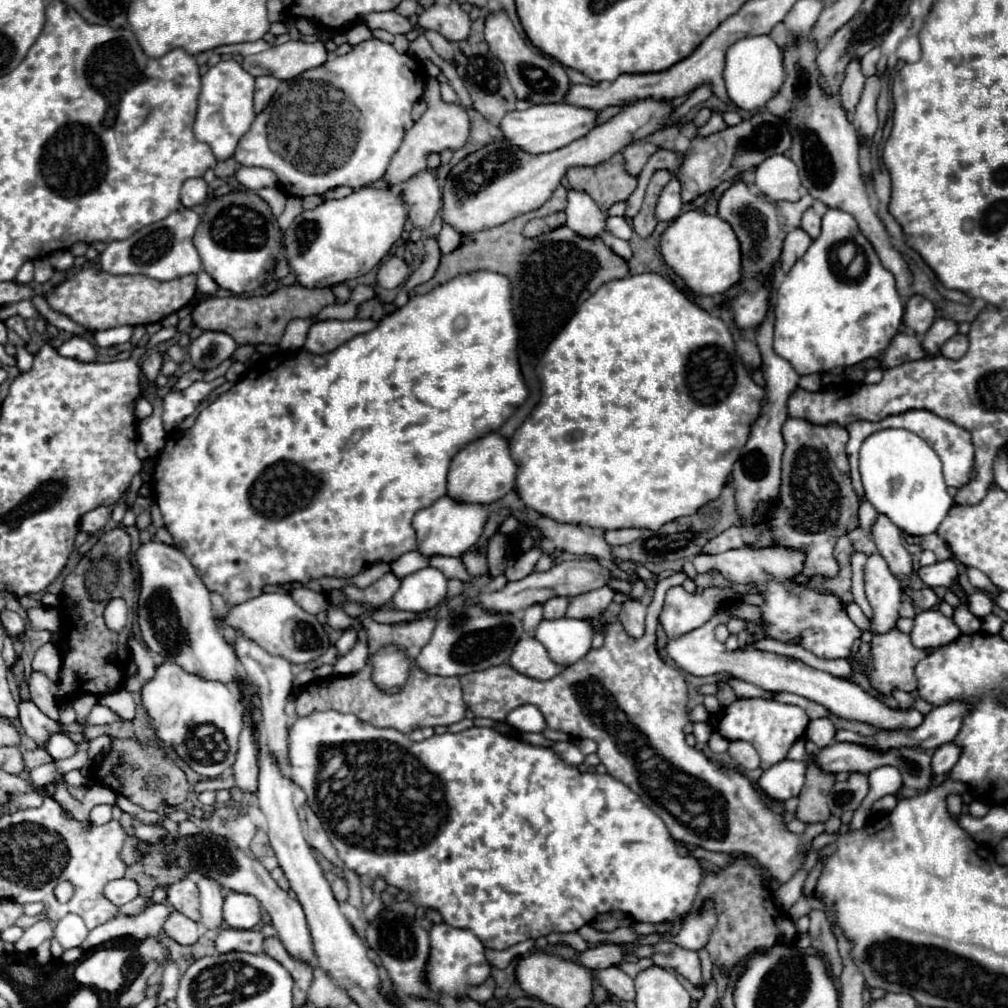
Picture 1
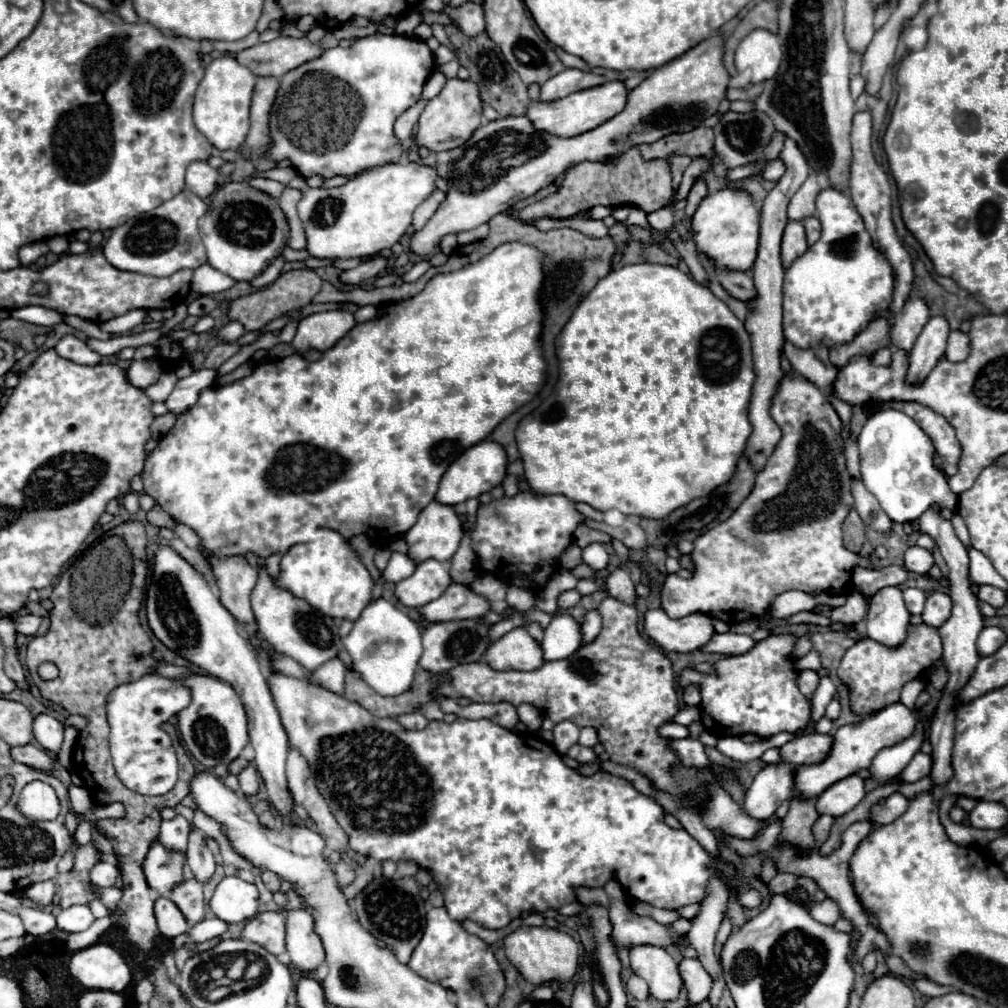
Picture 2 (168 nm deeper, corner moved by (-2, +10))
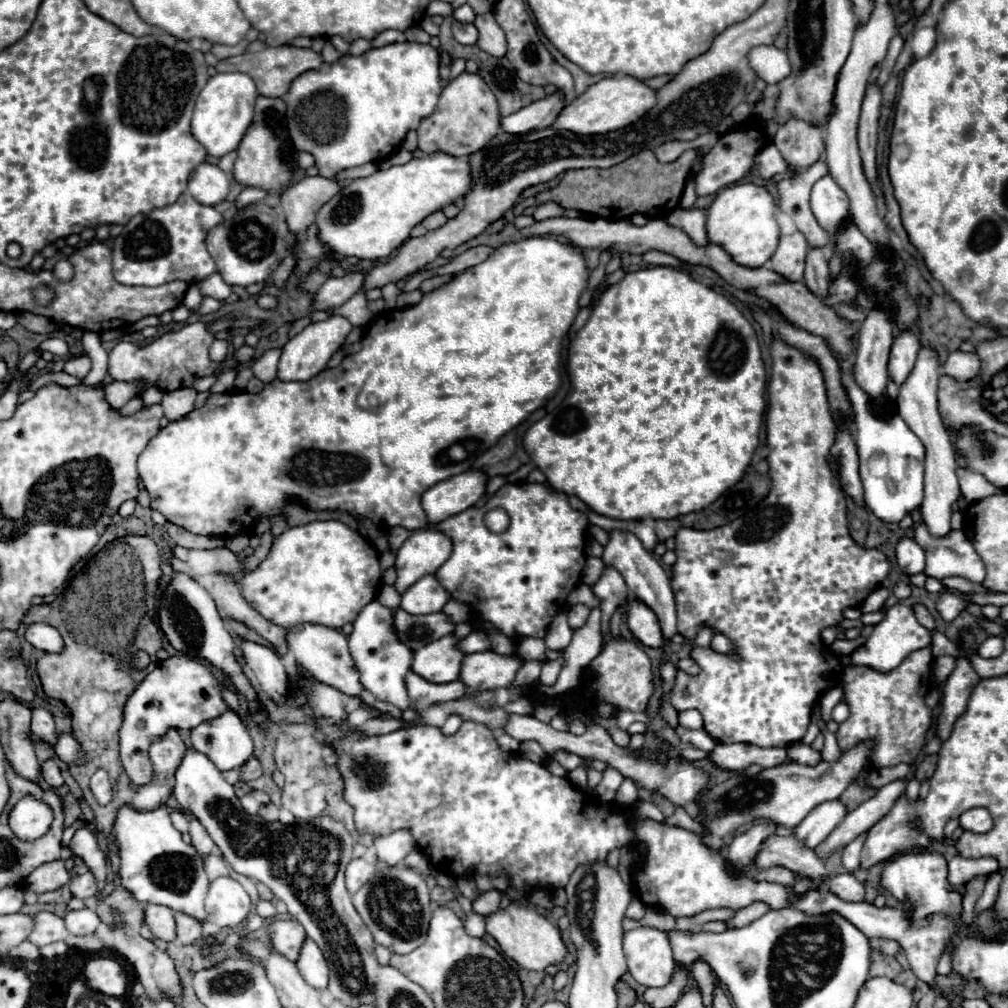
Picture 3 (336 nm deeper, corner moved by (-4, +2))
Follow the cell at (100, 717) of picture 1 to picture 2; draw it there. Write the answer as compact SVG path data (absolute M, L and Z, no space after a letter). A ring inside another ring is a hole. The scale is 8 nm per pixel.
M157 672L145 674L143 678L139 678L135 682L121 684L109 694L107 718L109 718L109 728L111 728L111 734L109 734L111 756L113 756L113 764L115 764L119 780L129 790L135 790L139 794L157 796L157 794L167 794L175 786L175 782L177 782L177 758L175 758L175 748L171 746L171 738L163 730L163 724L169 722L173 716L177 716L183 708L187 708L189 702L191 702L191 690L185 684L181 684L181 680L167 678L167 676L157 674Z

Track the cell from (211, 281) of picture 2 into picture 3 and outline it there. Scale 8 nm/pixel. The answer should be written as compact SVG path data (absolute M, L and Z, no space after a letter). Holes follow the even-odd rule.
M217 272L207 276L207 278L203 278L203 280L199 280L197 286L199 286L203 296L211 296L215 300L225 300L231 294L231 286L225 284L223 278Z

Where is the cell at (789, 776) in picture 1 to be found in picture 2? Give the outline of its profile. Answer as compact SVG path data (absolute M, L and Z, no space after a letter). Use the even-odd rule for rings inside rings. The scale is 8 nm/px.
M791 764L765 766L745 794L745 812L753 818L771 818L793 794L793 770Z

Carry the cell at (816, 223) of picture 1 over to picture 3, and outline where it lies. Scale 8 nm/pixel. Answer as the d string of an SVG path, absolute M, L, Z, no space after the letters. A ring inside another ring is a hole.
M809 248L807 264L805 264L805 286L817 294L825 296L829 286L829 262L825 258L823 248Z

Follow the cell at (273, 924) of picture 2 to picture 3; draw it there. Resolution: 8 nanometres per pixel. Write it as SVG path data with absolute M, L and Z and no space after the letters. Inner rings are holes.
M273 920L267 928L273 950L281 952L289 960L297 960L299 948L305 940L305 930L297 920Z

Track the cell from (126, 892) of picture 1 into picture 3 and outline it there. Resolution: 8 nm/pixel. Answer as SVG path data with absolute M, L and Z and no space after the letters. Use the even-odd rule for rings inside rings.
M91 872L81 874L81 876L75 876L69 886L71 886L73 896L75 898L81 898L81 900L97 894L97 880L93 880L93 874Z

